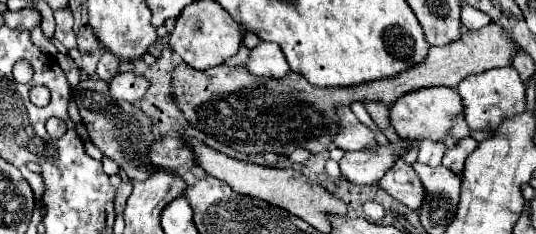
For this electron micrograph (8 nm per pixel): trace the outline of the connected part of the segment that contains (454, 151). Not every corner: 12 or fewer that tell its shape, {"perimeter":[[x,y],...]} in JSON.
{"perimeter":[[472,137],[446,151],[442,165],[462,175],[466,157],[478,147]]}

